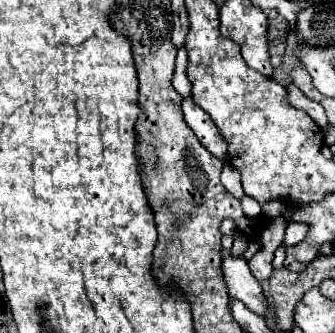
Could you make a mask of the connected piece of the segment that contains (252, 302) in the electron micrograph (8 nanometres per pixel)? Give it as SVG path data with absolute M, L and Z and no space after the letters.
M224 257L222 259L222 273L228 295L234 299L244 301L244 305L258 313L260 317L266 313L266 297L260 289L260 283L250 273L250 267L244 257Z

